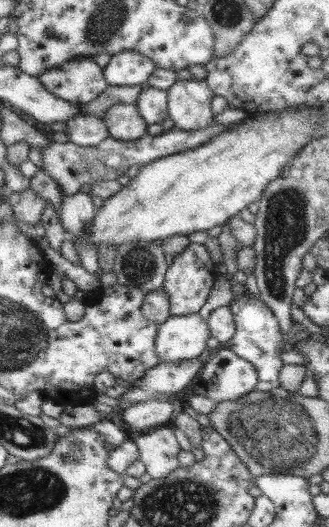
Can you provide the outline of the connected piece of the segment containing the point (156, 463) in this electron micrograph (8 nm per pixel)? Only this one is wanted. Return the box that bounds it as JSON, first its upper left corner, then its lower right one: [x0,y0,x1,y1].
[131,425,181,480]

